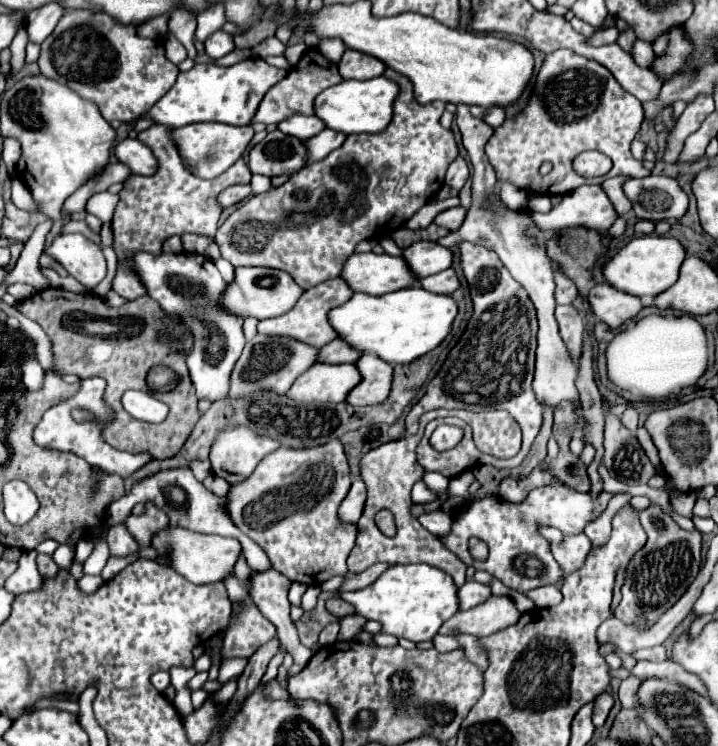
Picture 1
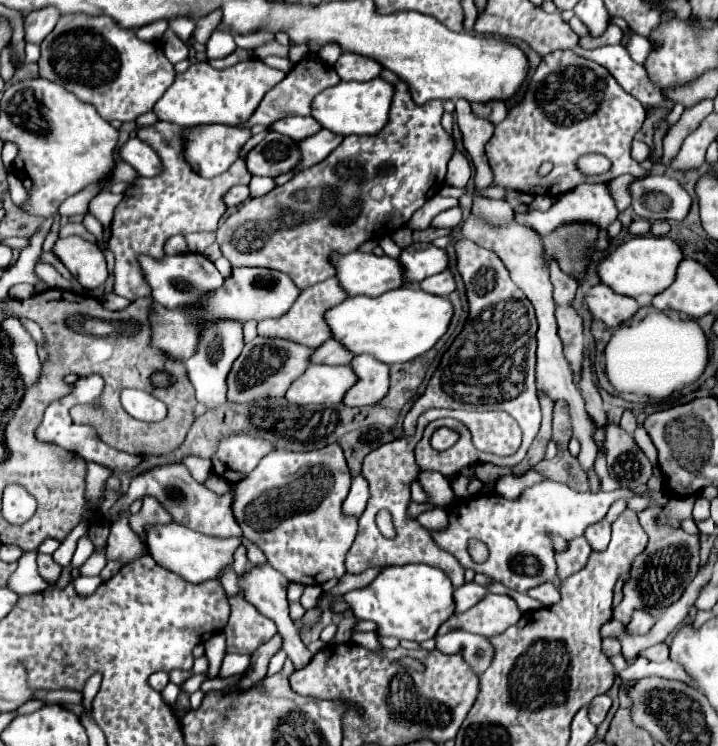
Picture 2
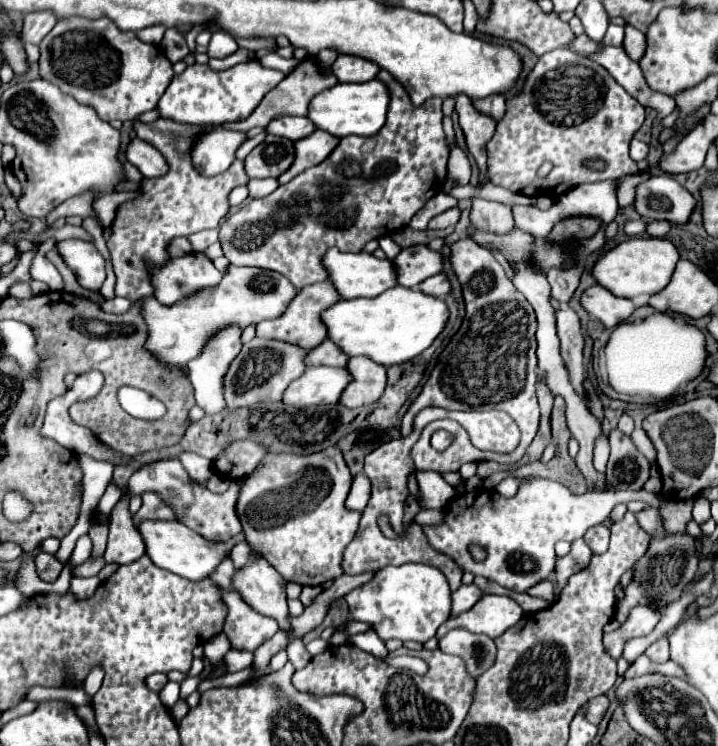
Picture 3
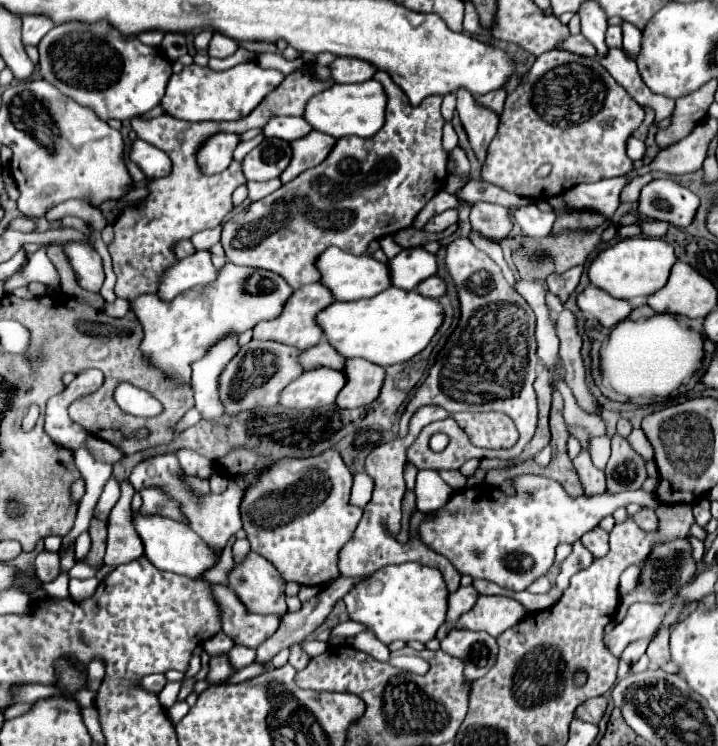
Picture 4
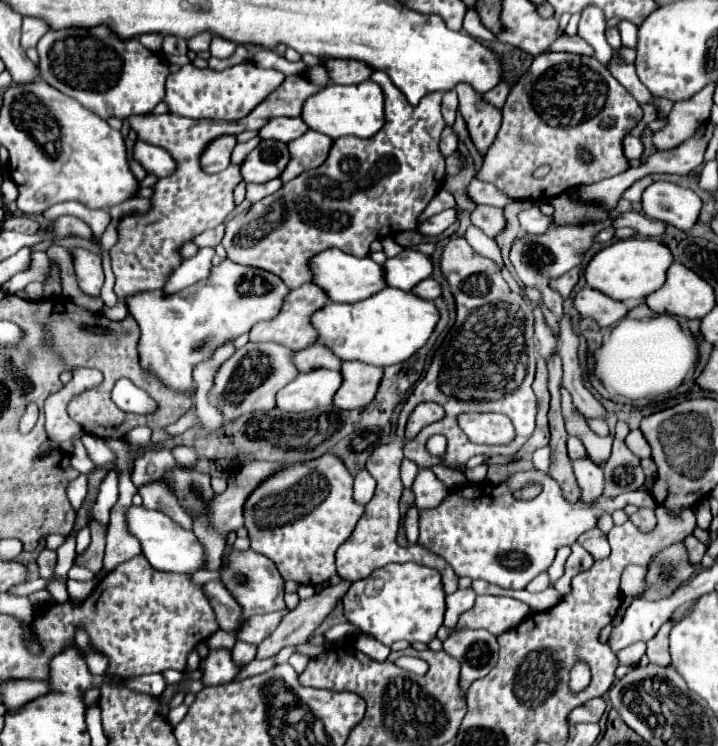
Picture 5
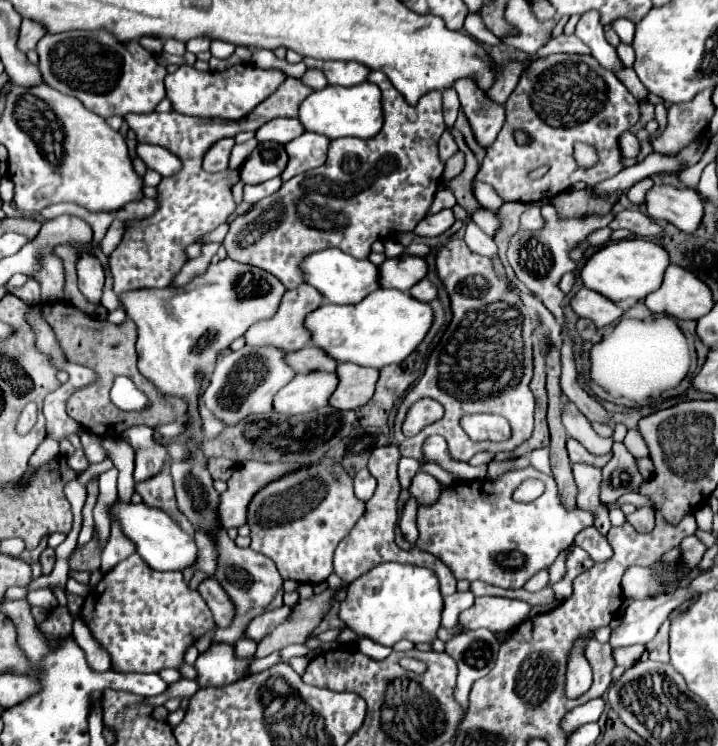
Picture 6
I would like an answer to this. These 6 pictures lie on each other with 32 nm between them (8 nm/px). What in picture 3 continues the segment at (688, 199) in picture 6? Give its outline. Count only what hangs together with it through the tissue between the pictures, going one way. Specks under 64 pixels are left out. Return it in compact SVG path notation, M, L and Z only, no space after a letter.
M652 176L636 186L634 210L644 220L686 224L696 206L694 196L670 176Z

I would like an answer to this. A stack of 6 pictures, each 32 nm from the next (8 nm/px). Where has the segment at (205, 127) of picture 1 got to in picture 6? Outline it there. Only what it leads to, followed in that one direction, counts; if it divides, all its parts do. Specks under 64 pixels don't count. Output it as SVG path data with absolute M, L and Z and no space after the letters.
M222 138L216 144L212 144L212 148L208 148L208 152L204 154L202 168L206 172L222 172L222 170L226 170L232 146L234 146L234 138Z

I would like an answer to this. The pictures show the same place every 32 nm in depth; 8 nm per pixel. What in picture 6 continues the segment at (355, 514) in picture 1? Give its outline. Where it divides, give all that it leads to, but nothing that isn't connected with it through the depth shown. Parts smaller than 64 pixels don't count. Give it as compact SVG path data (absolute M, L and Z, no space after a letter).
M364 468L354 476L354 494L358 500L368 502L372 498L372 490L376 486L376 480L372 478L372 474Z

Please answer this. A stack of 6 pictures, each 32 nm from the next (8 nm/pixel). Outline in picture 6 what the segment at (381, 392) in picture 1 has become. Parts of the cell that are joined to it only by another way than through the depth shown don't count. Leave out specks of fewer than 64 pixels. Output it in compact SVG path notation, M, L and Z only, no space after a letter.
M340 364L338 366L340 384L330 396L330 404L338 410L354 410L364 406L374 396L374 386L378 382L378 368L364 368L358 364Z

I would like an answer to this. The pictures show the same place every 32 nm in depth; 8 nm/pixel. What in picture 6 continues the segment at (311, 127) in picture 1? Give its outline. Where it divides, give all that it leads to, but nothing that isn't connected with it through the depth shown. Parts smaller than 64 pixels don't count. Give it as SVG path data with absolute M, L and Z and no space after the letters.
M276 118L276 120L270 120L268 124L264 124L256 132L256 138L260 142L274 140L278 144L288 144L290 140L298 138L304 132L306 130L304 130L304 126L300 126L300 120L298 118Z

